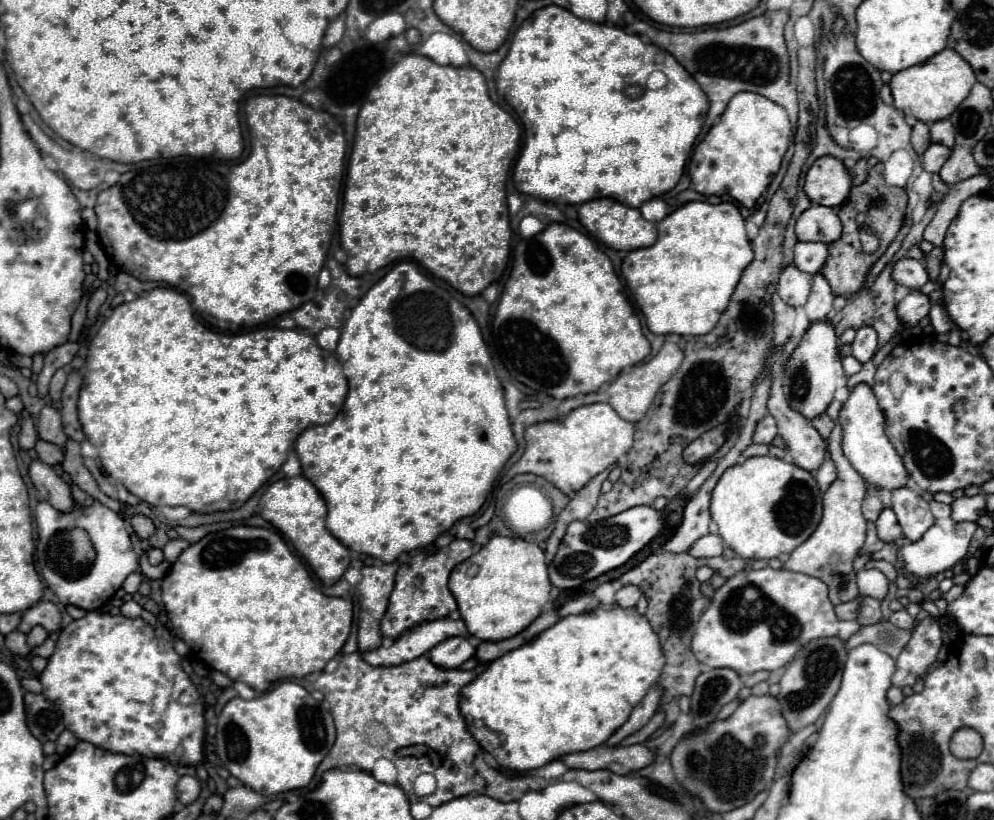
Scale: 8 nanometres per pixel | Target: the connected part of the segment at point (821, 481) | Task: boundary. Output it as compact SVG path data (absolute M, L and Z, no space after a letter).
M826 455L824 465L822 465L822 467L818 469L818 473L816 473L816 483L818 483L818 487L820 487L822 491L826 491L828 485L830 485L834 479L836 479L836 467L834 467L834 463L830 461L830 457Z

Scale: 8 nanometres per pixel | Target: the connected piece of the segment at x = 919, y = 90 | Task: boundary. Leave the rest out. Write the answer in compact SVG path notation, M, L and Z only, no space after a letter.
M944 49L922 65L914 65L894 73L890 79L890 89L896 109L904 111L904 115L916 117L918 121L934 123L950 117L952 111L962 103L962 99L966 99L974 83L976 75L972 67L954 49Z

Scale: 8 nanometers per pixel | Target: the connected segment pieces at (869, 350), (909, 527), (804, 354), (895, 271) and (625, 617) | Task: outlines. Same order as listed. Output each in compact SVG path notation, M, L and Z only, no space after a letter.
M860 327L852 343L852 355L860 363L866 363L874 357L876 349L878 349L878 333L874 331L874 327Z
M910 487L892 489L892 511L902 525L904 535L914 541L924 535L924 531L934 523L930 513L930 505L922 499L922 495Z
M816 321L798 339L792 349L786 369L784 369L784 395L792 409L804 411L804 417L814 419L820 411L826 411L834 399L834 391L846 385L846 375L842 369L842 357L838 351L838 335L830 321Z
M904 257L892 267L892 279L898 285L906 285L908 289L920 289L924 283L928 283L928 273L922 261Z
M600 605L584 615L562 617L530 643L492 661L482 675L460 691L460 713L470 735L502 769L538 769L568 753L588 751L606 743L658 681L662 663L664 655L658 635L654 635L646 617L634 609Z

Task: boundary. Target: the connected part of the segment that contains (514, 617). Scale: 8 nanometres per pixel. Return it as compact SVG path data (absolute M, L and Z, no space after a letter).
M492 537L476 555L454 567L450 591L472 637L480 641L510 639L540 615L550 599L545 549L522 537Z

